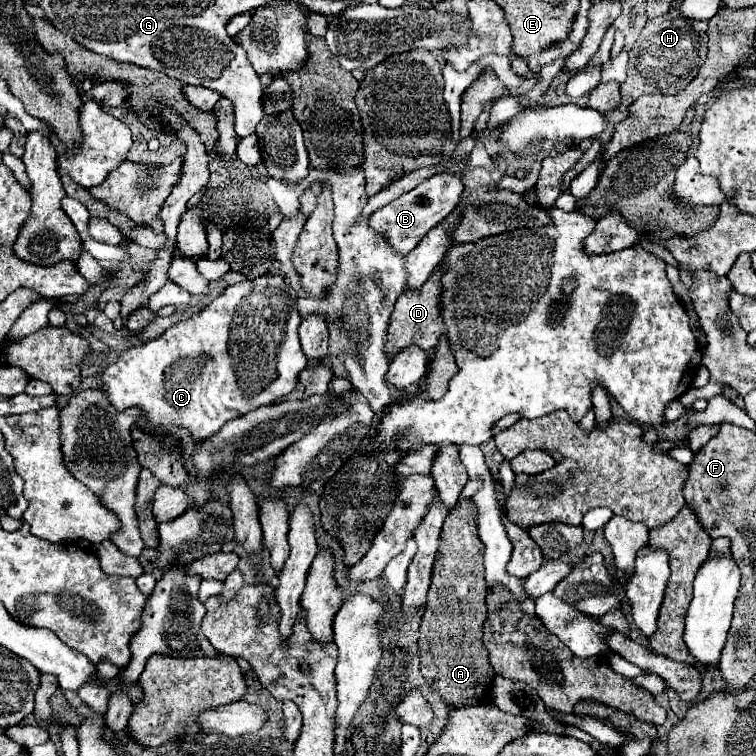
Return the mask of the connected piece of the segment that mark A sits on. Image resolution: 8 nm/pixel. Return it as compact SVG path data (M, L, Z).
M462 499L458 505L448 513L442 533L440 533L440 547L436 553L434 569L432 569L432 583L428 589L426 611L420 623L420 673L428 681L428 685L440 693L442 701L450 709L460 709L466 705L480 705L490 703L490 685L494 677L494 669L488 661L488 651L482 645L482 623L486 619L486 579L484 579L484 543L476 531L478 509L472 499Z

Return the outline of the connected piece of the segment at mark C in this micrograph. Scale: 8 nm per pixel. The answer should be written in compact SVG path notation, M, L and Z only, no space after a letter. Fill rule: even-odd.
M268 273L258 279L246 279L230 285L200 313L174 325L158 339L130 347L114 363L106 365L102 371L102 389L118 411L140 407L152 429L170 429L178 425L186 427L196 441L208 439L218 433L224 423L258 407L272 405L296 387L298 373L308 363L298 339L302 317L296 301L298 293L282 275Z

